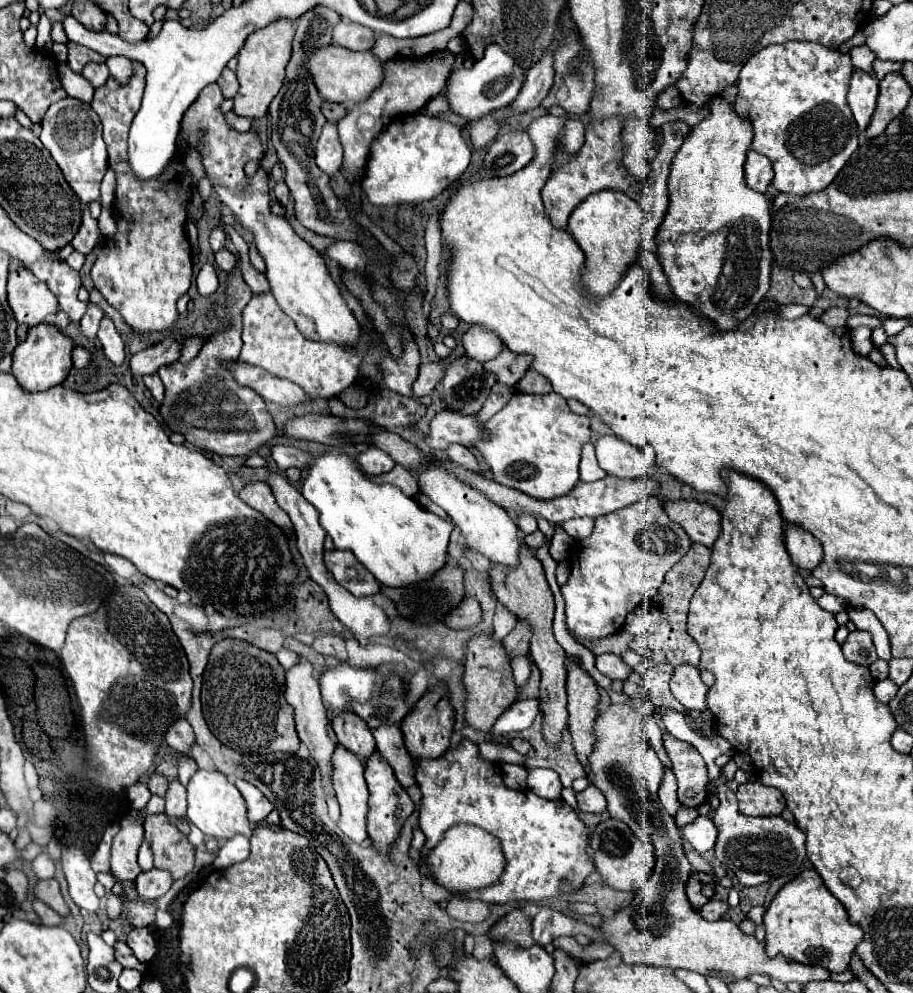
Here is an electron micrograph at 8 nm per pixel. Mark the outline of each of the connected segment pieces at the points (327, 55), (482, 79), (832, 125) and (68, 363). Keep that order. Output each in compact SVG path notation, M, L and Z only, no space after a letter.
M334 43L314 49L308 55L304 69L310 75L310 79L314 81L314 85L318 87L318 93L322 95L322 99L342 103L346 109L360 103L362 99L368 99L370 91L374 91L374 87L378 87L378 83L382 83L382 63L370 51L358 53L358 51L350 51L346 47L338 47Z
M490 45L486 47L484 57L474 63L474 67L470 69L460 67L452 71L452 75L446 81L444 97L454 113L466 119L478 119L482 115L488 115L490 111L510 105L516 99L522 83L524 83L524 71L518 65L514 65L514 59L506 55L498 45Z
M790 41L782 45L770 45L754 53L740 71L736 111L746 115L754 127L752 149L766 155L774 167L772 185L786 195L808 195L826 189L852 153L858 149L858 125L846 103L846 87L852 75L852 63L848 53L826 49L818 43Z
M40 323L38 327L32 327L28 331L28 337L24 343L20 343L14 349L14 363L12 363L12 375L26 391L46 391L54 385L60 385L66 375L72 369L72 349L74 341L64 335L56 325L52 323Z

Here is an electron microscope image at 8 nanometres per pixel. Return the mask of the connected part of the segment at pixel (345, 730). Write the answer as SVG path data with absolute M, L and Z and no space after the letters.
M342 711L340 715L336 715L332 719L332 729L336 733L338 743L342 743L346 749L354 751L358 757L368 759L374 749L374 735L370 731L370 727L366 725L366 721L362 721L356 713L352 711Z

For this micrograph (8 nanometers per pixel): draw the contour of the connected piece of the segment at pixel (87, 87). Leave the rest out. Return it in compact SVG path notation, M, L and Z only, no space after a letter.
M60 67L60 71L62 71L60 75L62 75L62 85L64 85L66 93L68 93L70 97L76 97L76 99L80 99L80 101L90 103L96 89L94 89L82 75L72 73L68 67Z

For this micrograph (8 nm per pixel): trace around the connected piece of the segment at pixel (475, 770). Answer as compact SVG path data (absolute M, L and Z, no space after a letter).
M462 739L458 747L448 749L444 755L436 759L420 759L416 769L416 781L422 791L422 805L420 805L420 829L426 835L424 855L440 841L440 835L456 823L472 823L488 833L496 835L502 843L506 855L506 869L502 877L478 891L464 893L462 897L468 899L482 899L486 903L516 903L516 901L542 901L554 897L558 893L566 893L572 889L582 887L586 877L594 871L592 857L588 855L588 833L590 829L584 821L576 815L576 811L564 799L542 799L528 789L508 789L498 773L498 765L480 757L478 745L470 739Z

